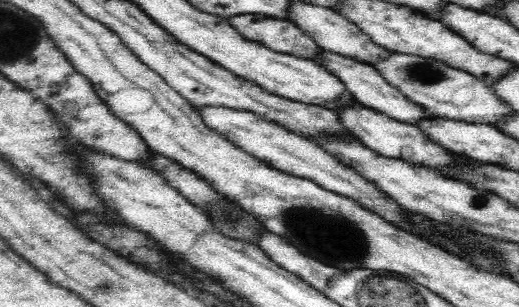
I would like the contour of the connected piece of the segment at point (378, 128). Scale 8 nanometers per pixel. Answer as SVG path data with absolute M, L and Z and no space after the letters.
M362 104L341 109L338 115L341 124L353 133L367 149L374 151L377 155L387 159L402 159L411 165L420 165L425 169L436 171L451 181L461 181L467 184L467 180L461 176L461 173L471 163L471 160L467 156L450 152L449 149L445 149L445 146L437 144L433 138L427 137L419 126L399 123Z

